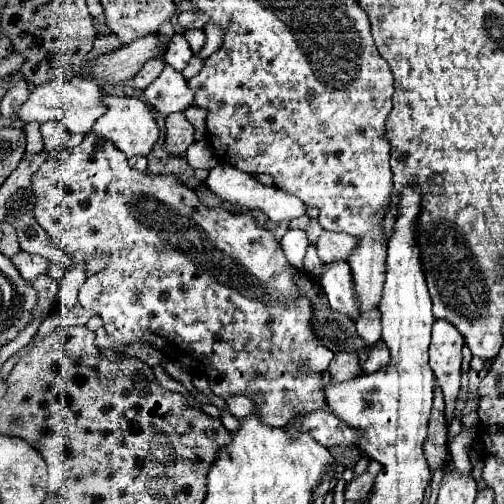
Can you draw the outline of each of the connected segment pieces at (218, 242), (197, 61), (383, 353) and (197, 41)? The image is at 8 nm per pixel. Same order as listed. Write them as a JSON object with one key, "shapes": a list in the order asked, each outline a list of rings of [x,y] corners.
{"shapes":[[[[88,133],[84,137],[84,141],[74,147],[74,149],[64,149],[58,157],[48,159],[32,177],[32,189],[36,195],[36,207],[34,207],[34,217],[40,223],[40,227],[46,231],[48,239],[52,241],[52,245],[56,249],[60,249],[62,253],[72,255],[76,261],[86,263],[90,261],[94,255],[108,255],[108,263],[106,267],[92,275],[90,279],[86,279],[86,283],[80,287],[80,295],[78,295],[78,303],[86,309],[96,311],[96,315],[100,315],[104,319],[104,329],[108,335],[108,345],[112,349],[122,347],[126,349],[128,345],[134,343],[144,343],[150,345],[162,353],[180,353],[176,357],[170,357],[172,361],[178,361],[184,369],[188,371],[198,371],[202,375],[206,375],[210,389],[214,395],[222,397],[222,399],[230,399],[232,395],[246,395],[254,401],[254,405],[258,407],[260,413],[260,421],[264,421],[264,425],[270,427],[284,427],[286,423],[290,423],[296,417],[302,417],[314,409],[320,409],[326,405],[324,401],[324,393],[322,393],[322,375],[328,369],[334,353],[322,345],[318,345],[318,339],[314,337],[314,329],[312,329],[312,315],[314,315],[314,307],[310,303],[310,299],[302,293],[298,293],[298,287],[294,283],[294,275],[298,273],[298,269],[294,265],[288,263],[280,239],[274,237],[272,231],[268,231],[266,227],[258,225],[256,219],[248,213],[240,213],[234,215],[226,209],[208,209],[200,203],[196,191],[192,191],[190,187],[186,187],[178,175],[154,175],[154,173],[144,173],[144,171],[136,171],[128,165],[126,155],[120,153],[120,149],[116,149],[114,143],[106,141],[104,137],[98,137],[94,133]]],[[[194,55],[194,57],[190,59],[190,63],[188,63],[188,67],[182,71],[184,79],[192,79],[196,73],[200,73],[202,65],[204,65],[204,59],[202,59],[202,57],[198,57],[198,55]]],[[[378,341],[378,343],[372,345],[372,349],[368,353],[368,359],[362,365],[362,369],[364,369],[364,373],[374,373],[374,371],[386,367],[388,363],[390,363],[390,351],[384,345],[384,341]]],[[[188,29],[188,31],[184,33],[184,37],[186,37],[192,53],[198,53],[198,51],[204,47],[204,43],[206,43],[206,35],[204,35],[202,29]]]]}

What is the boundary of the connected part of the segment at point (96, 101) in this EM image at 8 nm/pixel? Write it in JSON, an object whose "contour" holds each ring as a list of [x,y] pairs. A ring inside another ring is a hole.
{"contour":[[[74,77],[72,81],[50,81],[46,85],[38,85],[34,87],[34,91],[30,93],[30,99],[20,107],[18,111],[18,119],[28,123],[28,121],[50,121],[50,119],[60,119],[68,125],[70,133],[82,133],[86,135],[94,121],[106,113],[106,103],[104,103],[104,91],[102,87],[98,87],[96,83],[82,79],[82,77]]]}

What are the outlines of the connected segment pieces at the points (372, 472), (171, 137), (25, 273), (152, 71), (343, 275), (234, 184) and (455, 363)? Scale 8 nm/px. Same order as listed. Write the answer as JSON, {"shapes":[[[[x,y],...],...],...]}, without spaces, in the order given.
{"shapes":[[[[370,461],[368,465],[368,471],[356,479],[352,479],[348,485],[346,485],[346,499],[348,501],[366,501],[370,491],[372,491],[372,485],[374,485],[374,479],[380,471],[380,463],[378,461]]],[[[172,113],[166,119],[166,151],[172,155],[184,155],[188,145],[194,143],[194,127],[184,113]]],[[[24,251],[18,253],[16,257],[12,257],[12,261],[26,281],[34,281],[34,277],[46,275],[48,267],[50,267],[48,259],[44,259],[40,255],[30,255],[30,253],[24,253]]],[[[150,59],[150,61],[142,67],[142,71],[134,77],[136,89],[138,89],[138,91],[144,91],[144,89],[162,73],[164,67],[166,67],[166,61],[164,61],[164,59]]],[[[330,263],[324,265],[320,283],[328,295],[330,307],[338,313],[358,317],[358,303],[354,301],[354,277],[350,277],[348,263]]],[[[218,165],[210,171],[210,177],[206,181],[206,187],[220,195],[224,201],[230,201],[232,205],[240,205],[240,207],[248,207],[248,209],[262,209],[274,223],[282,223],[282,221],[292,221],[296,217],[306,215],[306,205],[302,205],[302,201],[298,201],[298,197],[282,193],[276,187],[266,187],[262,185],[254,175],[248,175],[240,169],[234,169],[230,165]]],[[[438,319],[432,325],[432,343],[430,343],[430,367],[438,379],[438,385],[446,401],[446,419],[454,419],[454,405],[460,391],[460,365],[462,365],[462,347],[464,337],[458,329]]]]}

